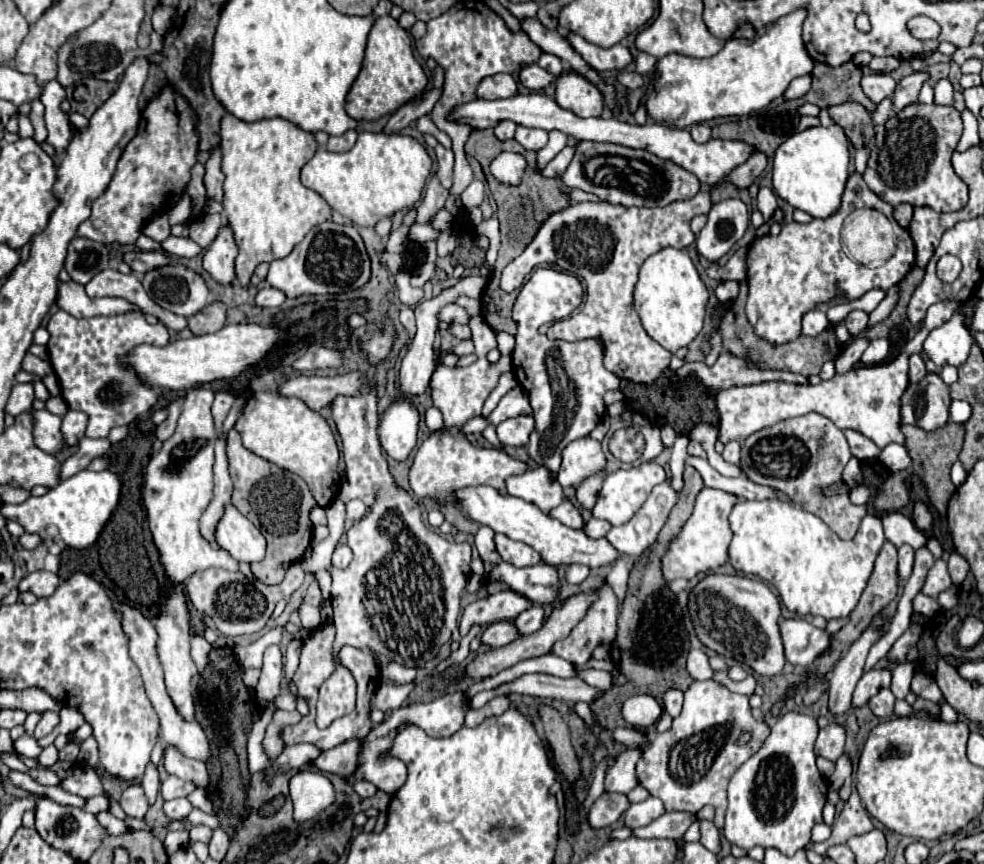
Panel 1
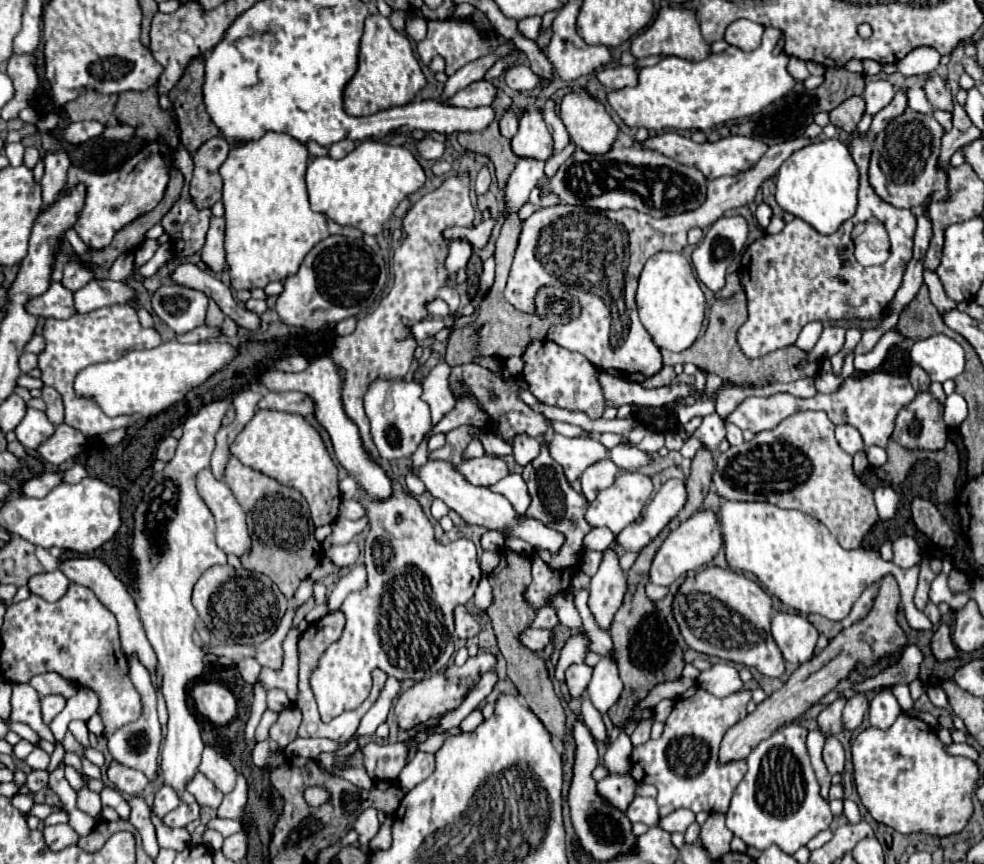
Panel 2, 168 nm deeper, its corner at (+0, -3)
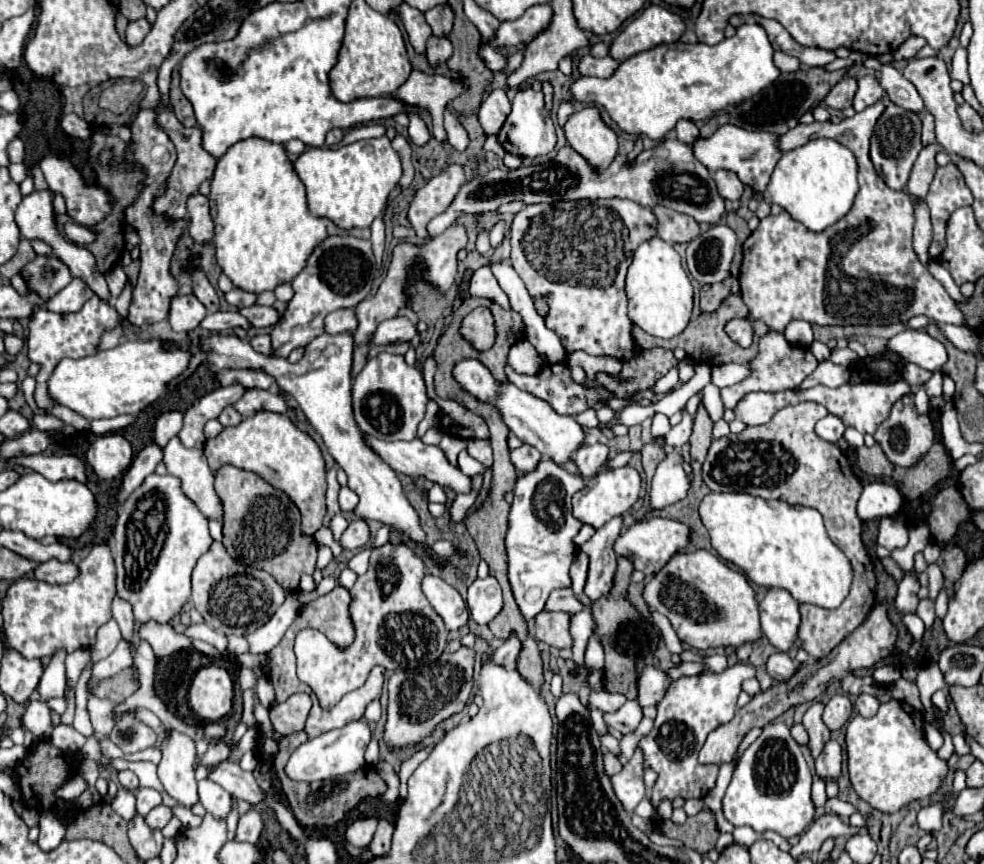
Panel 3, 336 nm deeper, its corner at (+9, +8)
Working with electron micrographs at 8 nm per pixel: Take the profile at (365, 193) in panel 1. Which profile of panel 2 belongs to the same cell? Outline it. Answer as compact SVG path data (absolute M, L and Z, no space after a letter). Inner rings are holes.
M374 139L362 141L342 159L314 157L306 171L306 187L312 209L328 215L340 225L352 225L366 235L378 235L398 203L416 193L424 183L426 173L410 149Z

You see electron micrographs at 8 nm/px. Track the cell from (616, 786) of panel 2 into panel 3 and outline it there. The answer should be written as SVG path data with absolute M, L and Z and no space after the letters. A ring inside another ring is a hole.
M605 752L605 772L609 774L609 776L613 776L613 774L617 774L621 768L623 768L623 764L619 762L619 758L615 756L615 754L611 754L611 752Z

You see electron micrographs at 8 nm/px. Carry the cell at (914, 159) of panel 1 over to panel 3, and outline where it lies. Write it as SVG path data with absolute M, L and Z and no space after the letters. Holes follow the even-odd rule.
M885 102L885 112L877 120L873 138L871 138L871 160L875 168L881 168L881 174L885 178L885 184L893 190L903 190L913 162L921 152L921 118L893 102Z

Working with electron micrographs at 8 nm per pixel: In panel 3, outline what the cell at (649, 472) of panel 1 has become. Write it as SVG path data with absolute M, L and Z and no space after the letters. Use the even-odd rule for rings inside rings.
M629 466L615 468L615 470L601 470L597 476L593 476L587 482L587 486L583 490L579 490L573 496L573 516L583 524L601 528L611 518L625 514L637 500L639 490L641 490L641 478L639 478L637 470L633 470Z

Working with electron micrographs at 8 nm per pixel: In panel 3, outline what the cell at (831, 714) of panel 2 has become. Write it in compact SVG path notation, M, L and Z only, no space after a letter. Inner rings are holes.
M813 704L803 716L803 726L809 734L807 748L811 750L813 758L817 758L817 754L821 754L821 750L825 748L825 742L829 742L829 736L831 736L829 728L821 720L821 714L823 714L823 704Z

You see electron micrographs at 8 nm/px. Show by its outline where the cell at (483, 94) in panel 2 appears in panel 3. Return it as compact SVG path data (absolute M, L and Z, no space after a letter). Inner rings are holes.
M413 70L409 80L393 94L393 98L397 98L399 102L411 108L427 110L433 118L432 134L442 144L447 141L443 113L447 104L453 98L457 98L463 90L465 86L459 80Z

